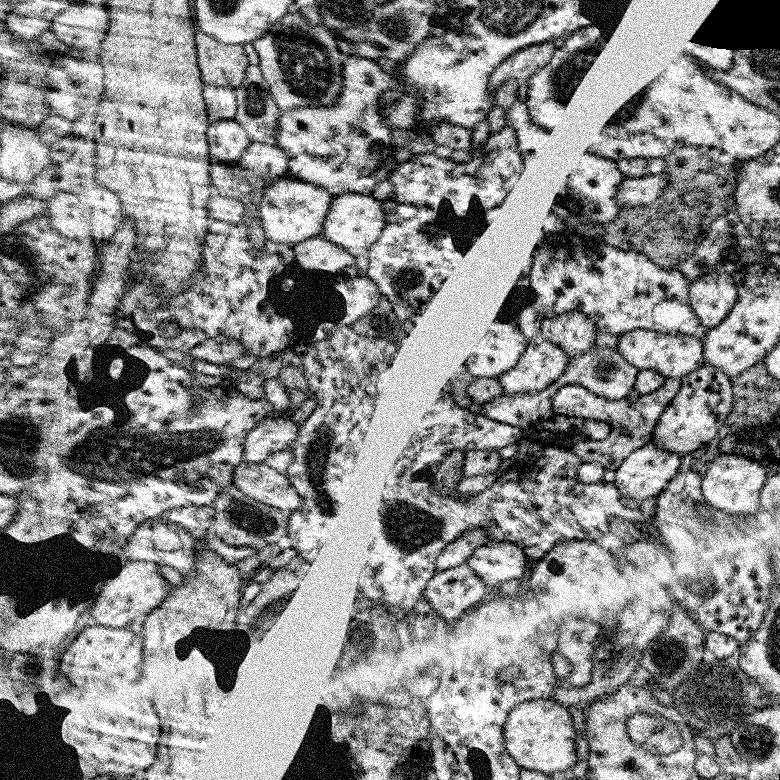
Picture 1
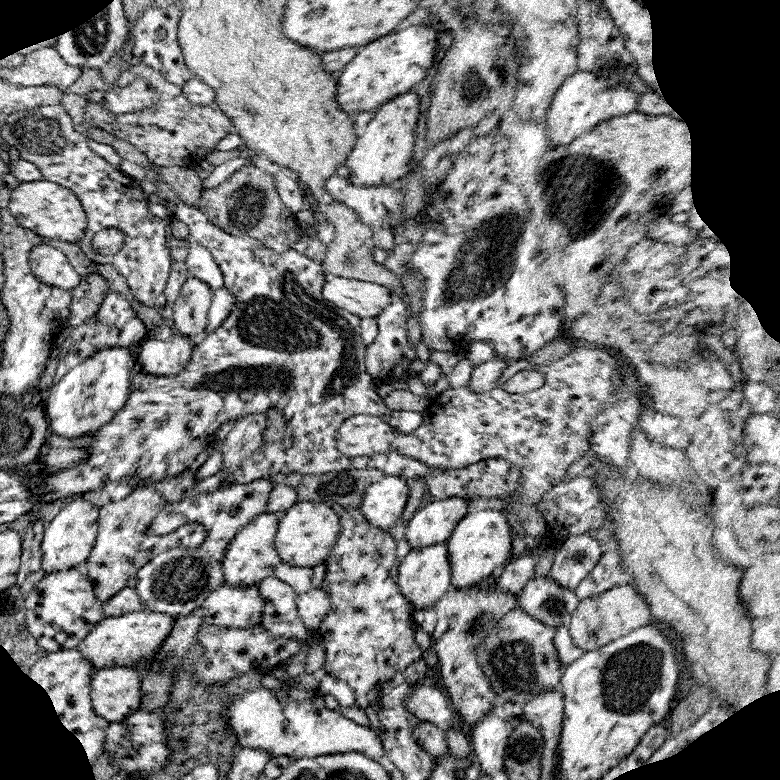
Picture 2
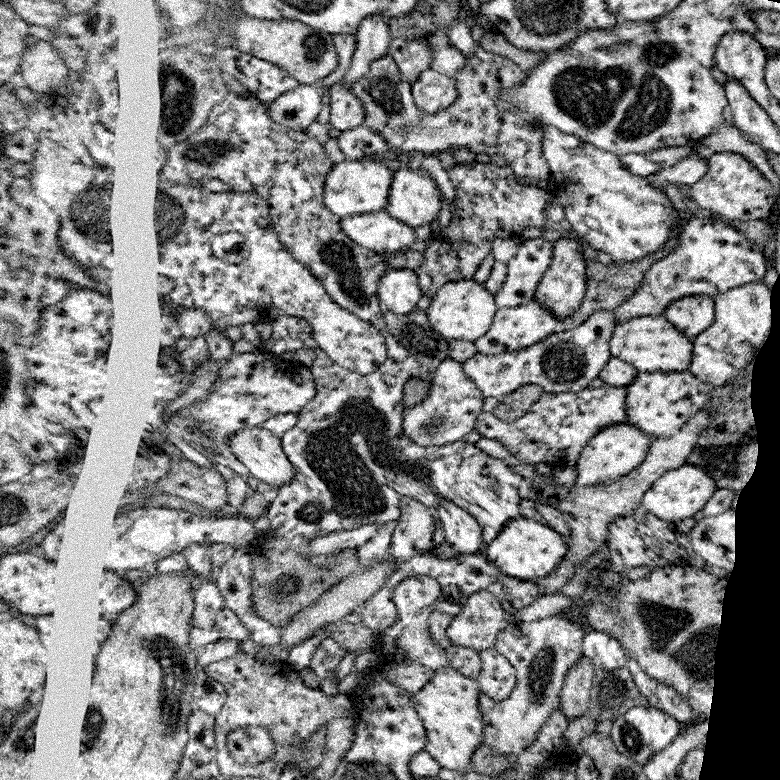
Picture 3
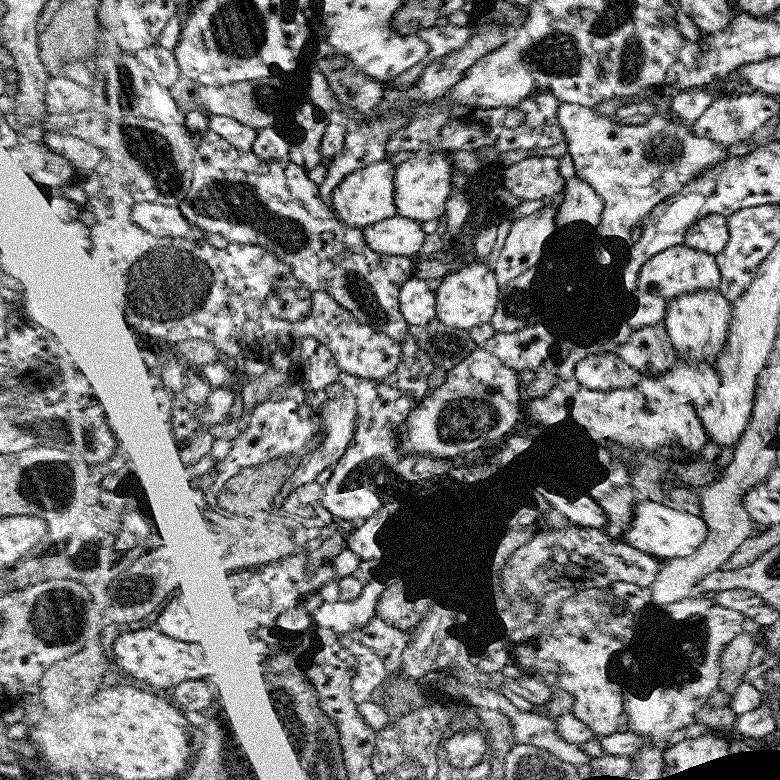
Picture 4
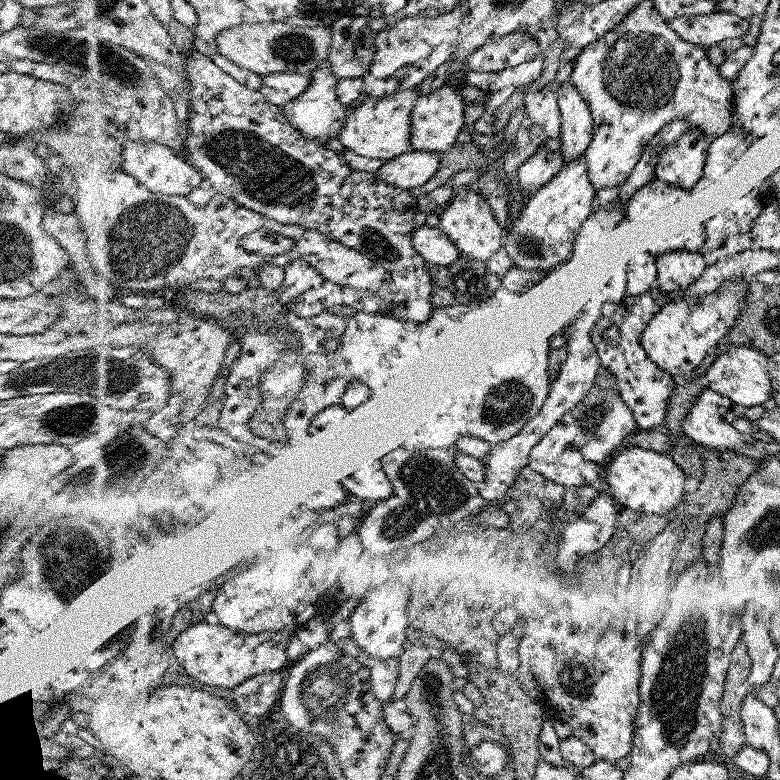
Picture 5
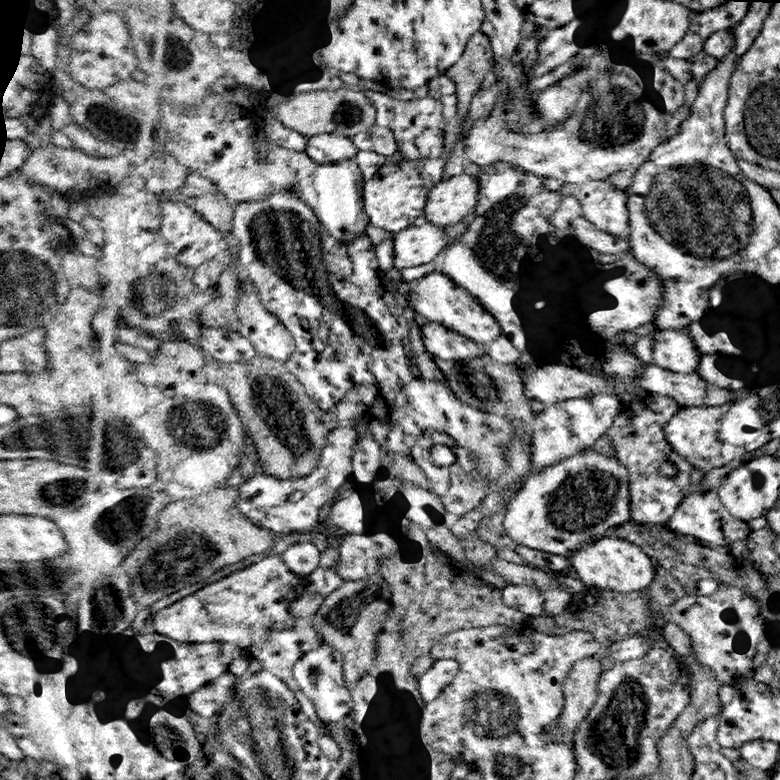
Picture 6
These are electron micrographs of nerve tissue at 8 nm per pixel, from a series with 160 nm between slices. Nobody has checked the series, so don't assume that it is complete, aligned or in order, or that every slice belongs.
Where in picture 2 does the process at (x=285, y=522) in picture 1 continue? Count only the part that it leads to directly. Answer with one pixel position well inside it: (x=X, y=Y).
(x=350, y=256)

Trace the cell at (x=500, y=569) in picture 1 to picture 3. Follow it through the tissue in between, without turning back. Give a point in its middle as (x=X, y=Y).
(x=460, y=529)

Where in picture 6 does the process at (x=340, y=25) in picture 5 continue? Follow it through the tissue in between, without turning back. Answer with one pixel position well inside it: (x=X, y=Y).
(x=379, y=140)

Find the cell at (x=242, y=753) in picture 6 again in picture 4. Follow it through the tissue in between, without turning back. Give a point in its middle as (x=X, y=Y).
(x=333, y=666)

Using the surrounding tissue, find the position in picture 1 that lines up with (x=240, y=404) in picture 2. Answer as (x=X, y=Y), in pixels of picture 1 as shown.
(x=474, y=478)

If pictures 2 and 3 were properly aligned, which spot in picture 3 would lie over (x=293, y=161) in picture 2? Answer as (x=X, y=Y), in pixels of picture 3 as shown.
(x=196, y=592)

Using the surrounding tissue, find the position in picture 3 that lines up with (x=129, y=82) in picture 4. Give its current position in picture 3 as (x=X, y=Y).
(x=164, y=8)

